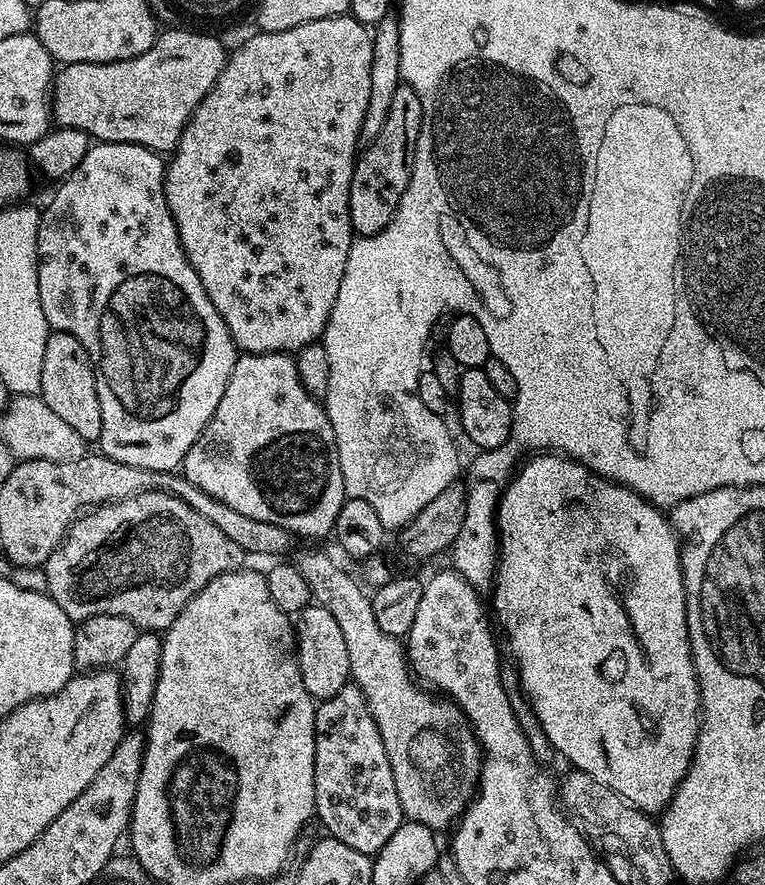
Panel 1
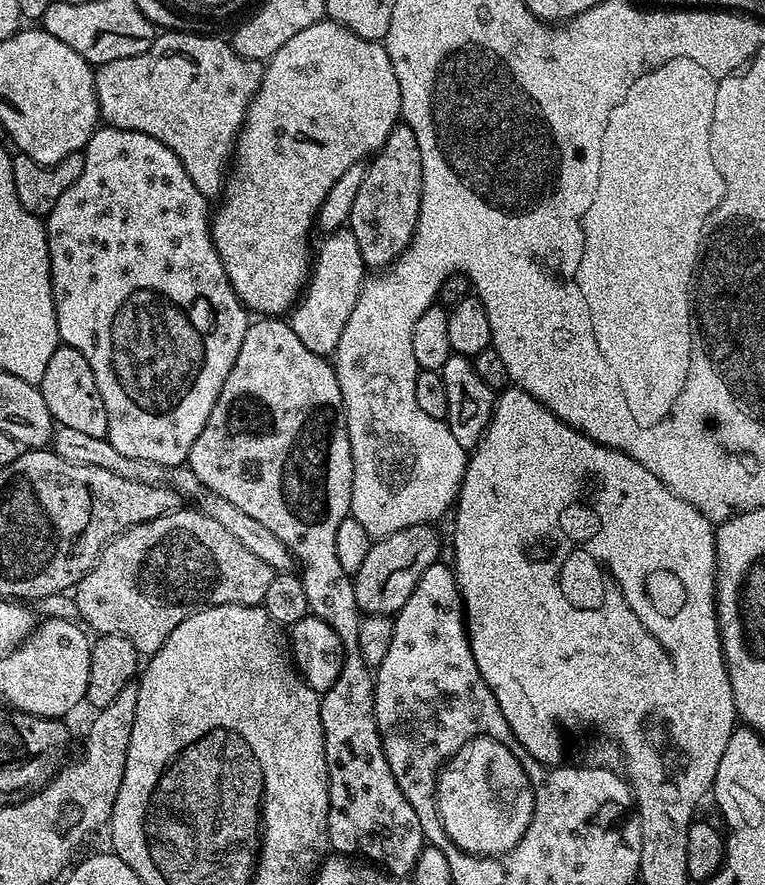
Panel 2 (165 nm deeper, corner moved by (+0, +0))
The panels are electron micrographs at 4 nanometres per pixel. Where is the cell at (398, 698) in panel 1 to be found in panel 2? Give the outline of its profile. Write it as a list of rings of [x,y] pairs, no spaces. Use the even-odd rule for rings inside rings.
[[[69,428],[55,429],[51,447],[62,459],[71,464],[102,466],[102,470],[110,470],[110,474],[122,474],[122,478],[134,478],[147,484],[166,484],[185,501],[193,500],[196,503],[193,505],[210,518],[214,518],[214,522],[222,522],[222,526],[230,534],[234,534],[234,538],[238,538],[238,542],[242,542],[246,550],[251,550],[256,557],[262,558],[262,562],[266,562],[266,566],[270,566],[273,573],[287,572],[293,567],[292,551],[284,545],[282,538],[278,538],[268,527],[262,526],[262,522],[250,518],[250,514],[238,510],[238,506],[234,506],[234,502],[228,501],[227,498],[222,498],[222,494],[214,494],[214,490],[207,488],[198,478],[198,474],[194,474],[187,466],[163,468],[160,464],[146,462],[142,458],[126,458],[126,454],[118,454],[118,450],[114,450],[114,446],[107,438],[89,438],[87,434]]]

